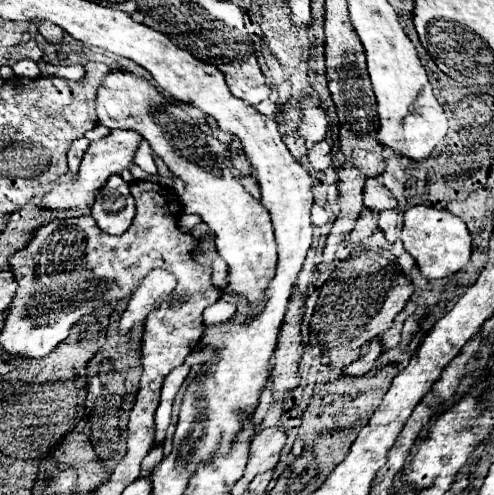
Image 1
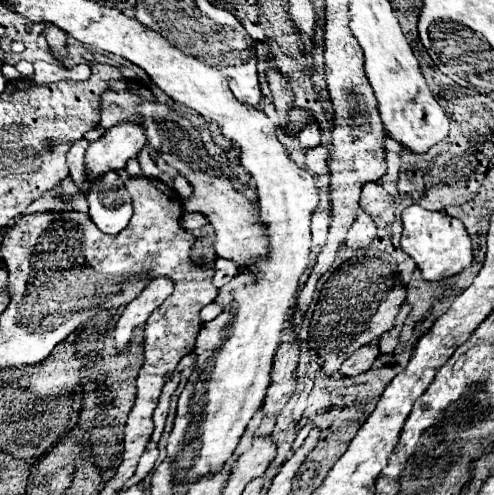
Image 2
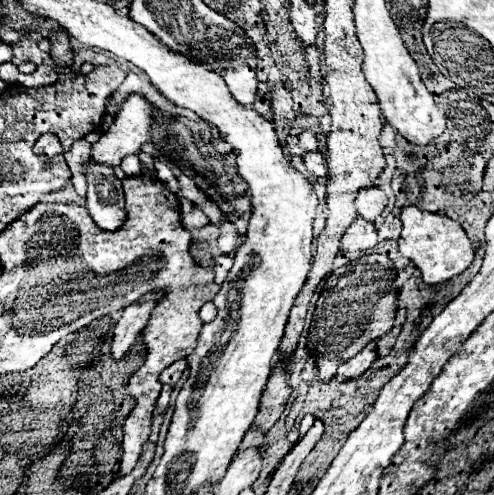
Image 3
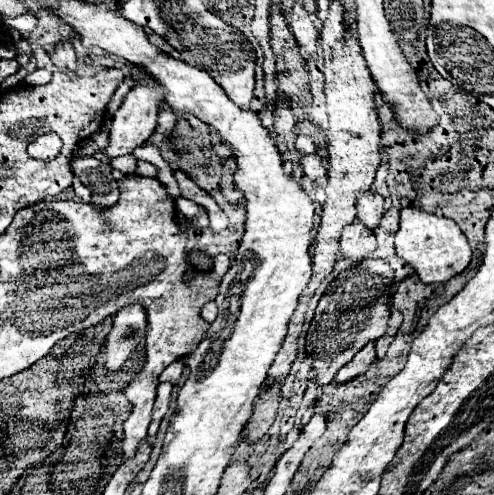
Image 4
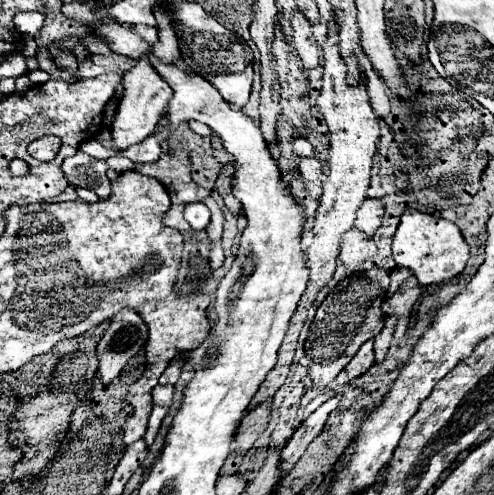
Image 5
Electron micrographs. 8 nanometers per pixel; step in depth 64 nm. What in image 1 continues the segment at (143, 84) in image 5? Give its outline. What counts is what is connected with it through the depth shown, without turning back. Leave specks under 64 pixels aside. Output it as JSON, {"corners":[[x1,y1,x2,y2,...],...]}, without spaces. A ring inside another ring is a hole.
{"corners":[[112,130,106,138,90,142,90,146,84,154,84,160,80,164,80,174,72,182,52,188,44,196,42,206,44,208,86,208,86,206,90,206,94,202,96,192,102,188,102,184,108,180,108,176,118,174,132,164,140,142,142,142,142,136,132,130]]}

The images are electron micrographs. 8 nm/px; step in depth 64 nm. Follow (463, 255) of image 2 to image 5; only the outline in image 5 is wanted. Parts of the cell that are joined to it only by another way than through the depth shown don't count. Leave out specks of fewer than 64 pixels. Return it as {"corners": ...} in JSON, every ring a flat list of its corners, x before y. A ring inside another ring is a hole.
{"corners":[[406,208,400,216,400,226,394,234,392,256,398,266,412,270,420,286,428,286,428,284,442,284,458,276,466,266,470,248,454,222]]}

